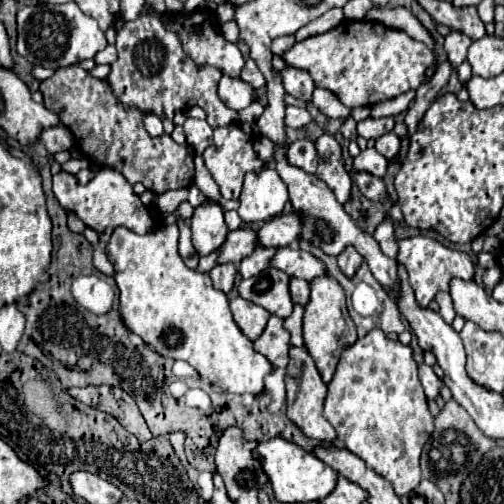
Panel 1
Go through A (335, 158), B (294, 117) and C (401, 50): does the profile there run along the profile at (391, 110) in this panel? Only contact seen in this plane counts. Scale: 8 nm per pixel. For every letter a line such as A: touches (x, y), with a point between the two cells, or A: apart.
A: apart
B: apart
C: touches (392, 98)

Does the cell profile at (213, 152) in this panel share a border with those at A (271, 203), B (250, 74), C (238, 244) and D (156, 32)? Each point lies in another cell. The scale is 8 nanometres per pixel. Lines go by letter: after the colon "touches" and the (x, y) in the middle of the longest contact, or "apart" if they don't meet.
A: touches (244, 176)
B: apart
C: apart
D: touches (226, 124)

